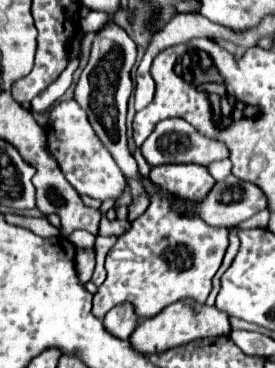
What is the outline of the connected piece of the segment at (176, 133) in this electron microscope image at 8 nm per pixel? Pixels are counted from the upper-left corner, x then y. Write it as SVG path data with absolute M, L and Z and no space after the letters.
M164 119L164 121L160 121L156 125L156 129L152 131L152 135L142 143L140 149L142 149L144 159L152 167L154 165L162 165L162 163L198 163L198 165L208 165L212 161L228 157L228 149L226 149L224 143L200 135L190 123L186 123L182 119Z

